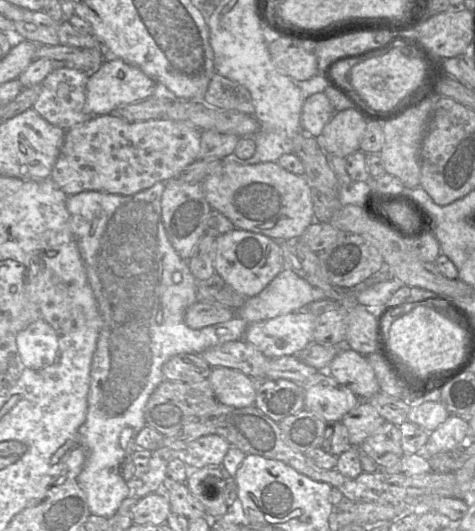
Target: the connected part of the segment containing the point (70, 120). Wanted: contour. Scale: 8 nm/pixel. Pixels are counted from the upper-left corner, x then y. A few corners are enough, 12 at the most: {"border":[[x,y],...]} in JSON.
{"border":[[56,66],[32,108],[65,131],[83,110],[89,74]]}

